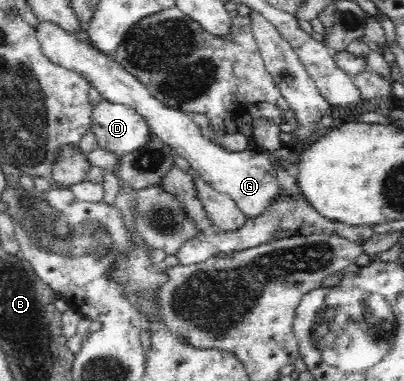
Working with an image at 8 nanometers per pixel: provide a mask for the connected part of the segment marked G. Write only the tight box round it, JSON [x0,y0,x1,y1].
[34,20,281,220]

